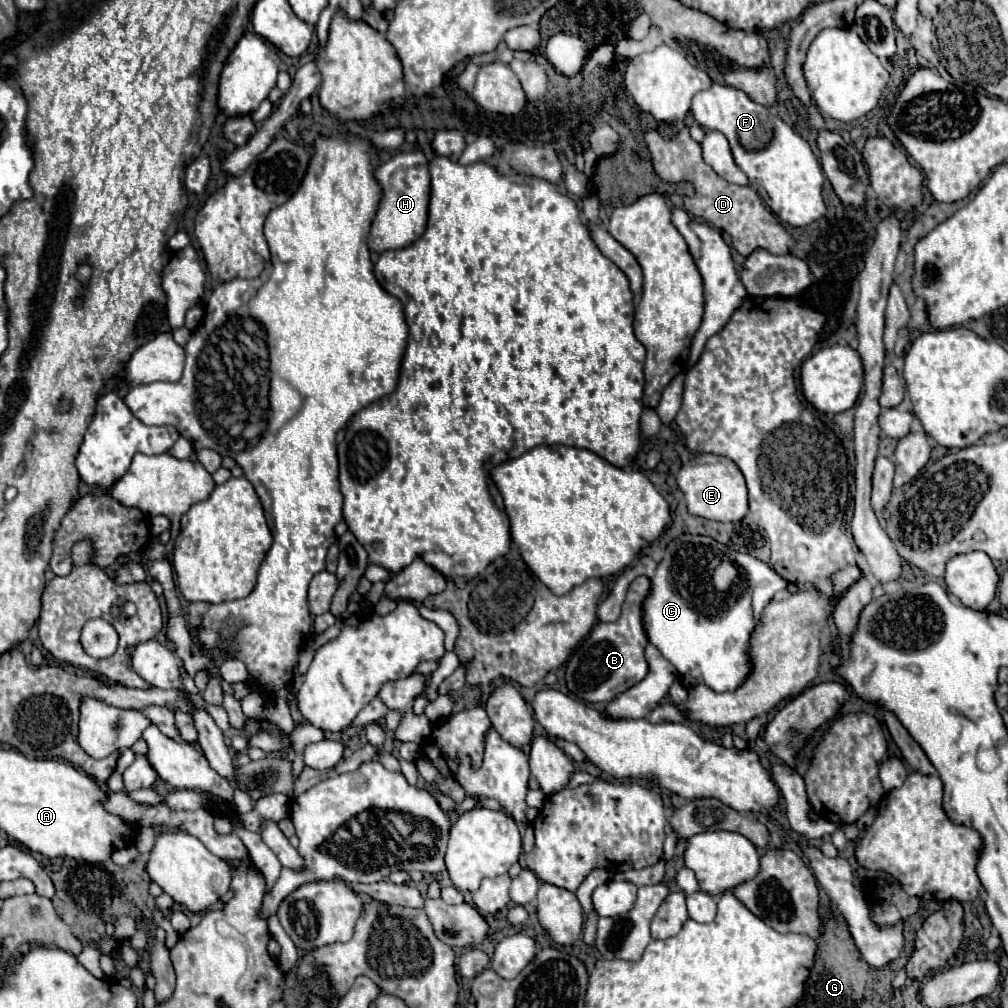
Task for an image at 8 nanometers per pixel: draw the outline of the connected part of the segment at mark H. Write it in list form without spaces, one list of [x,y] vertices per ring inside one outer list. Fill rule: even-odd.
[[[399,152],[387,162],[381,162],[373,176],[381,186],[381,202],[377,208],[377,216],[371,224],[369,232],[369,250],[385,252],[395,248],[405,248],[411,242],[419,240],[427,226],[427,202],[429,202],[429,162],[423,152]]]

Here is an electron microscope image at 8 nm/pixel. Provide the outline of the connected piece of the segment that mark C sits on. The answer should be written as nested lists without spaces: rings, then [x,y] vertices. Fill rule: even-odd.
[[[685,534],[683,538],[677,538],[667,544],[665,556],[659,562],[655,576],[651,578],[651,594],[647,596],[643,604],[643,626],[649,636],[649,642],[659,648],[659,652],[677,668],[681,678],[689,684],[707,684],[715,692],[731,692],[743,686],[743,678],[751,674],[751,658],[747,658],[747,642],[751,642],[751,630],[755,630],[755,612],[751,604],[751,594],[753,588],[765,582],[769,576],[773,578],[773,570],[753,558],[751,554],[741,554],[735,552],[723,544],[719,544],[713,538],[703,538],[703,536],[693,536]],[[715,556],[717,564],[727,558],[731,564],[737,566],[739,576],[737,576],[737,592],[719,592],[711,584],[711,574],[715,570]]]

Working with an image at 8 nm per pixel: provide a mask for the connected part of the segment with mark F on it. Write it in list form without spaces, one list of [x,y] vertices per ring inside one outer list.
[[[713,82],[711,88],[695,94],[691,112],[703,128],[719,130],[725,134],[725,138],[731,144],[735,164],[745,172],[749,185],[757,190],[765,205],[773,210],[783,222],[787,222],[791,226],[807,226],[825,214],[825,202],[821,196],[823,182],[825,182],[823,170],[821,170],[811,146],[789,124],[785,124],[773,110],[753,102],[743,90],[737,90],[731,86],[721,86],[717,82]]]

